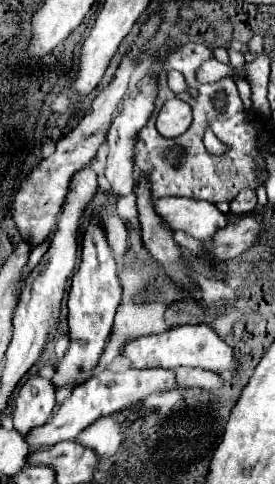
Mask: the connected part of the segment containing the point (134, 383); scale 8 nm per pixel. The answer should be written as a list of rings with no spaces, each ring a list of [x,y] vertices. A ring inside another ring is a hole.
[[[148,368],[148,370],[126,370],[126,372],[100,372],[88,378],[86,384],[74,388],[72,396],[60,406],[60,410],[52,416],[52,420],[48,420],[48,424],[34,428],[28,434],[28,444],[30,448],[40,448],[40,446],[54,446],[62,440],[74,440],[80,432],[84,432],[90,424],[94,424],[96,420],[110,416],[114,412],[120,412],[128,406],[140,404],[144,402],[150,394],[156,392],[164,392],[164,390],[178,390],[178,392],[186,392],[186,386],[178,382],[176,372],[174,370],[164,370],[164,368]]]

